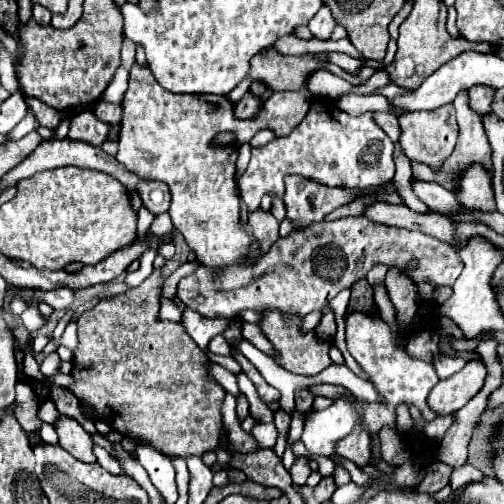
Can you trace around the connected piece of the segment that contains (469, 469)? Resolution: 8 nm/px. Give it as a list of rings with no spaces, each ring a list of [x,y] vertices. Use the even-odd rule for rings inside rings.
[[[466,463],[462,467],[453,470],[449,480],[449,485],[452,490],[456,490],[467,483],[479,482],[484,478],[484,476],[485,475],[480,470]]]

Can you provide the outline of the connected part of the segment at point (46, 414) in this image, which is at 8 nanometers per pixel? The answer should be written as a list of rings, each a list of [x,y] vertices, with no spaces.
[[[52,400],[43,402],[38,412],[38,417],[44,422],[54,425],[59,418],[59,412]]]

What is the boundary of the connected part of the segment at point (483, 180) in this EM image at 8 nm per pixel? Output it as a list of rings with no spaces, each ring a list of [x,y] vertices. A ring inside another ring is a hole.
[[[472,165],[466,169],[462,179],[458,181],[460,189],[456,191],[462,207],[466,209],[482,209],[482,211],[496,211],[494,209],[494,191],[490,185],[490,175],[484,167]]]

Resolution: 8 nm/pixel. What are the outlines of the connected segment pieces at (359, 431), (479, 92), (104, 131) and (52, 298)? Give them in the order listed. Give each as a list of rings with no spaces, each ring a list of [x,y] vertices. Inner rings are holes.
[[[359,420],[354,425],[354,431],[348,437],[344,437],[342,441],[338,441],[336,453],[344,459],[350,459],[352,463],[356,463],[362,469],[362,467],[370,465],[370,458],[372,457],[370,442],[371,438],[363,426],[363,420]]]
[[[476,85],[474,89],[468,91],[468,99],[470,99],[470,109],[474,109],[480,117],[488,115],[492,109],[492,99],[494,99],[494,89],[484,89],[482,85]]]
[[[82,109],[74,115],[68,137],[74,141],[84,141],[90,145],[102,145],[108,137],[110,127],[102,123],[90,109]]]
[[[54,289],[54,291],[46,291],[46,293],[38,293],[34,291],[36,301],[44,301],[48,303],[54,311],[68,311],[74,303],[74,291],[72,289]]]

